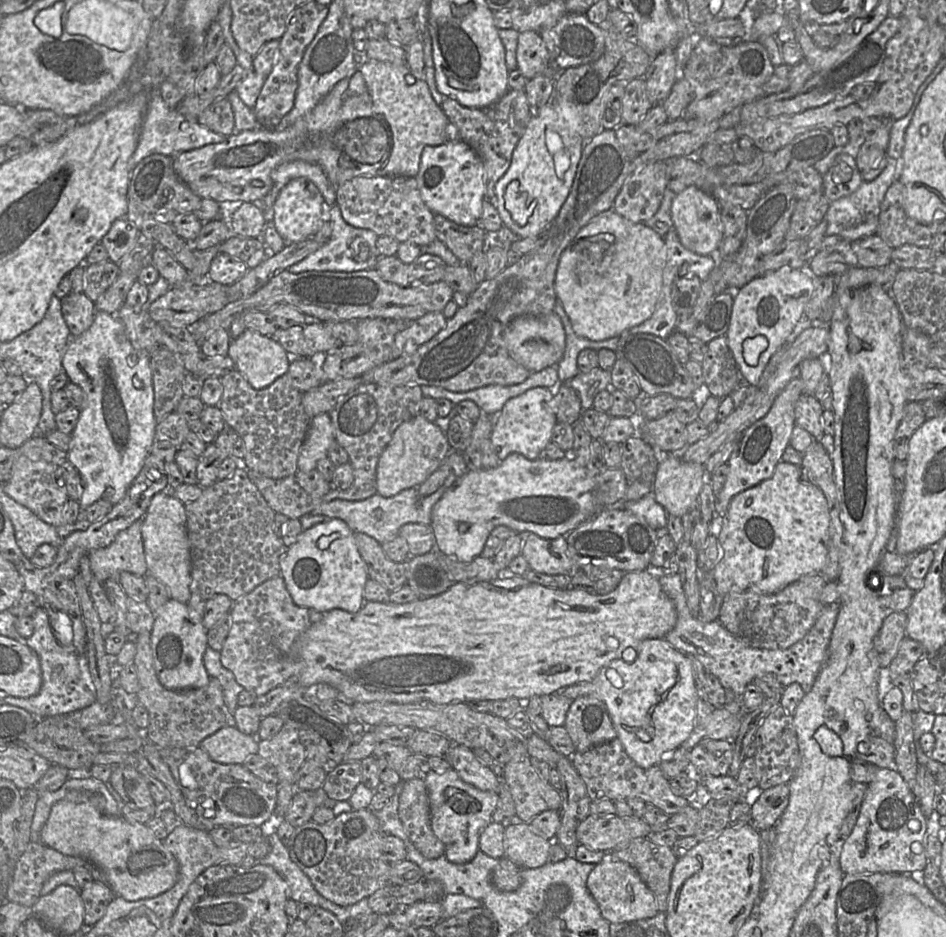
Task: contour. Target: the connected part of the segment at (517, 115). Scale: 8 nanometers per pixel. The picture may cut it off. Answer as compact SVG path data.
M508 90L496 103L485 108L470 108L461 105L452 98L445 98L441 104L445 115L458 129L460 140L470 146L480 157L485 168L485 198L495 196L495 185L510 167L512 154L532 117L534 109L530 107L525 90Z

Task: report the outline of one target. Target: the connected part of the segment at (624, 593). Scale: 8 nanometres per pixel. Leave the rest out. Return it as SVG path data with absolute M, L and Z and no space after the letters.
M647 570L639 572L625 572L619 585L607 594L597 594L572 588L554 589L528 581L525 576L515 576L508 573L498 578L482 581L476 584L463 582L454 583L445 592L429 598L419 598L415 601L396 604L392 602L368 601L357 613L343 609L333 609L325 614L319 622L313 623L301 637L301 656L303 671L298 682L309 688L319 683L327 683L341 693L342 699L350 703L356 702L388 702L396 704L411 704L431 701L442 704L469 703L477 700L504 700L517 698L527 701L532 696L542 696L554 692L561 692L567 686L591 681L599 670L614 659L621 659L626 647L637 651L641 641L666 636L677 623L677 612L671 599L662 589L659 579Z

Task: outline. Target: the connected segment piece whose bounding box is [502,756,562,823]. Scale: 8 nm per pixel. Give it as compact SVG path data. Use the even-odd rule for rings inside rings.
M525 756L519 760L511 760L502 767L502 781L508 786L516 810L516 816L524 823L529 823L538 814L547 810L560 811L562 798L560 792L555 790L549 783L545 782L537 773L534 767L534 761L530 756Z

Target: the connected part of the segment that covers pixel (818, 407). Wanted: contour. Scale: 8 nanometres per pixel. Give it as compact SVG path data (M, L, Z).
M803 393L795 405L795 423L808 431L817 441L825 435L823 429L824 408L814 396Z

